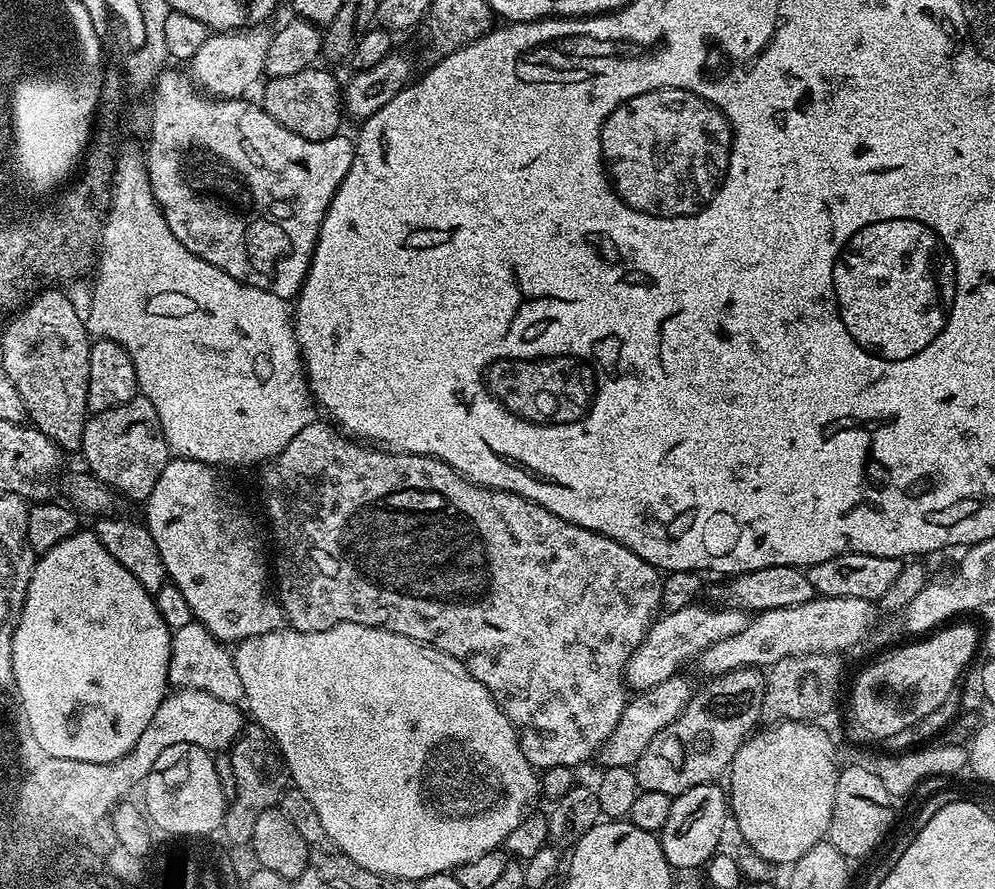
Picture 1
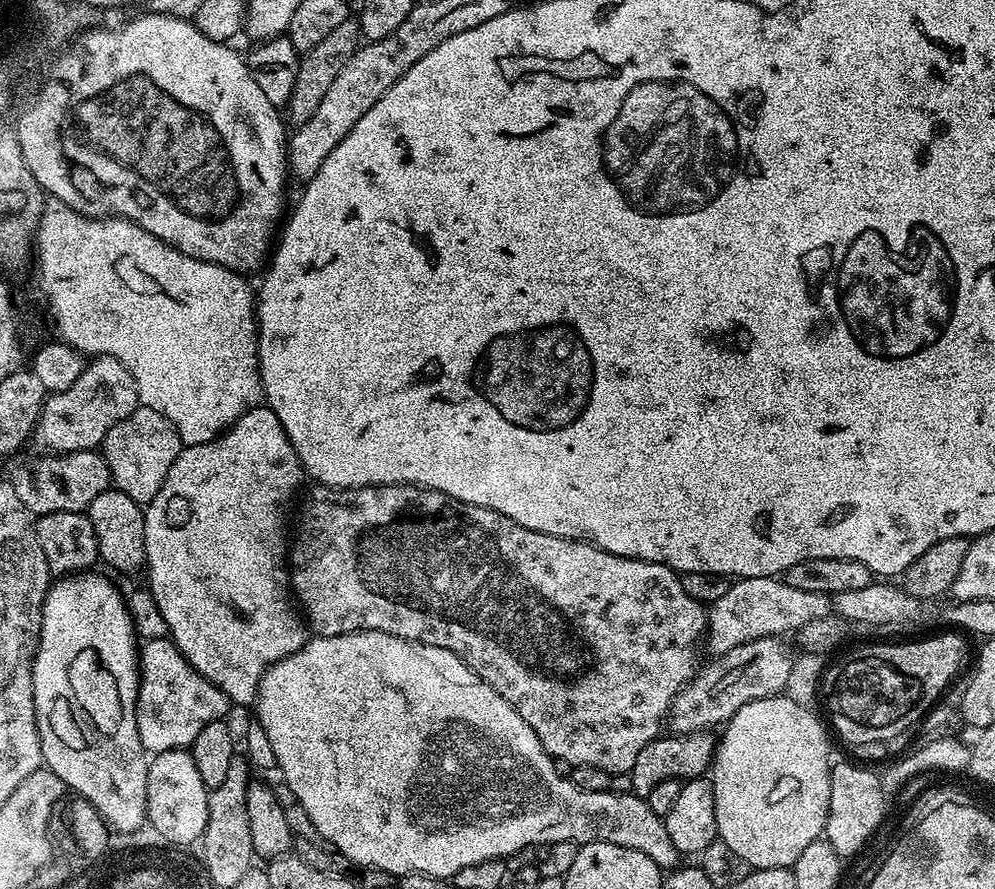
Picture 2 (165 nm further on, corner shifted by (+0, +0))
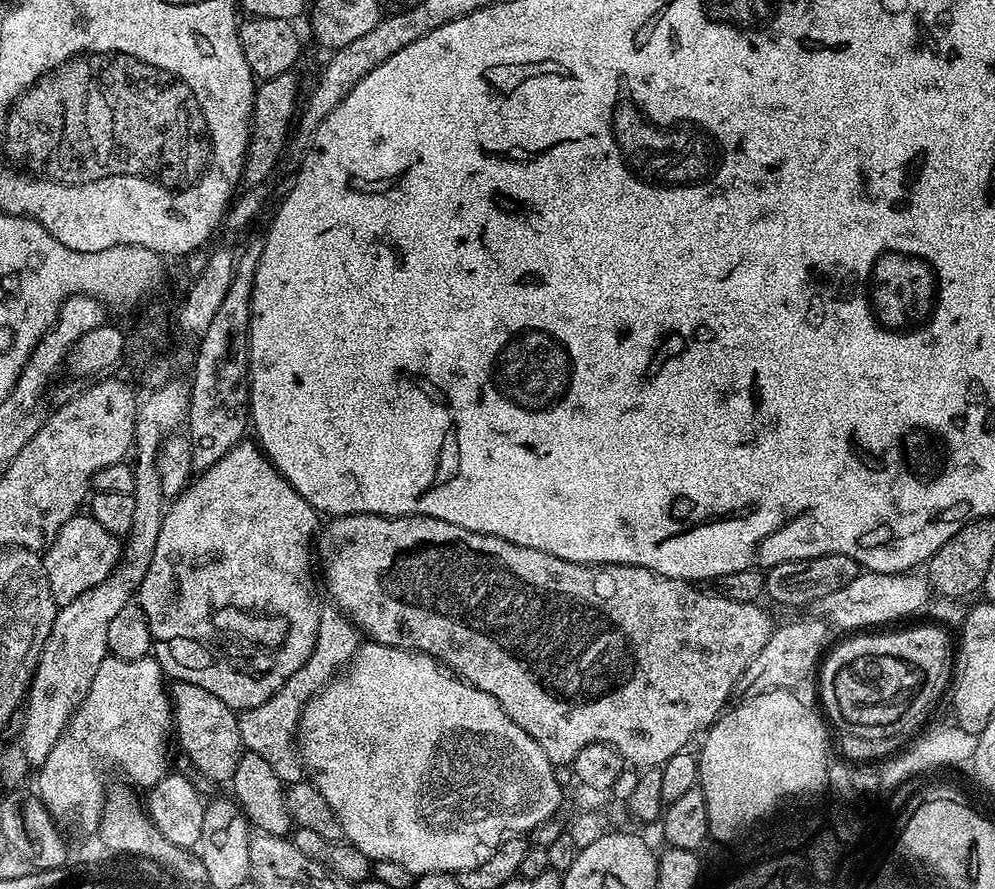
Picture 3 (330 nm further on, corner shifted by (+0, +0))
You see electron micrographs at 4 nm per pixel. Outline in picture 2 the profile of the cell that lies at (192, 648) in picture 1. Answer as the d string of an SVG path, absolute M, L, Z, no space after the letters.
M171 639L146 640L138 652L140 666L140 689L136 699L138 734L145 751L150 754L169 751L170 746L188 746L202 726L227 717L230 701L218 686L214 686L185 658Z

